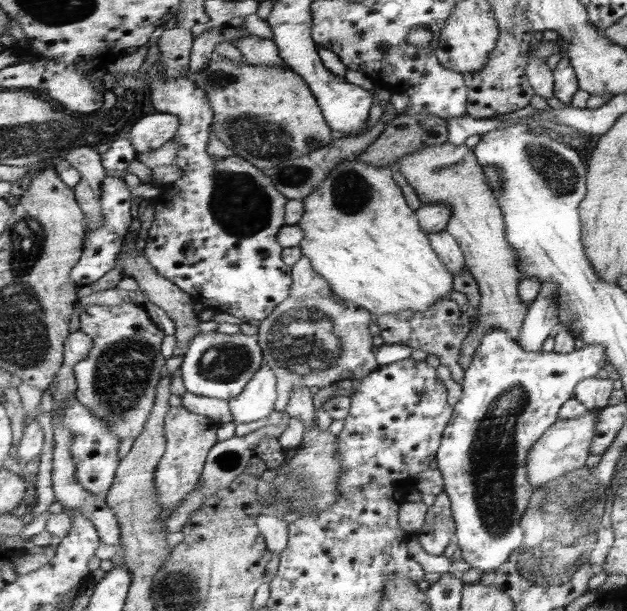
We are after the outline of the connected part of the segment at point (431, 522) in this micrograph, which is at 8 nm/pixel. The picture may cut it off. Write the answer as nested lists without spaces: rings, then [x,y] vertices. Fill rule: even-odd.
[[[442,492],[432,507],[428,508],[424,525],[417,535],[419,544],[432,556],[443,556],[446,548],[457,541],[457,528],[453,520],[452,500]]]

